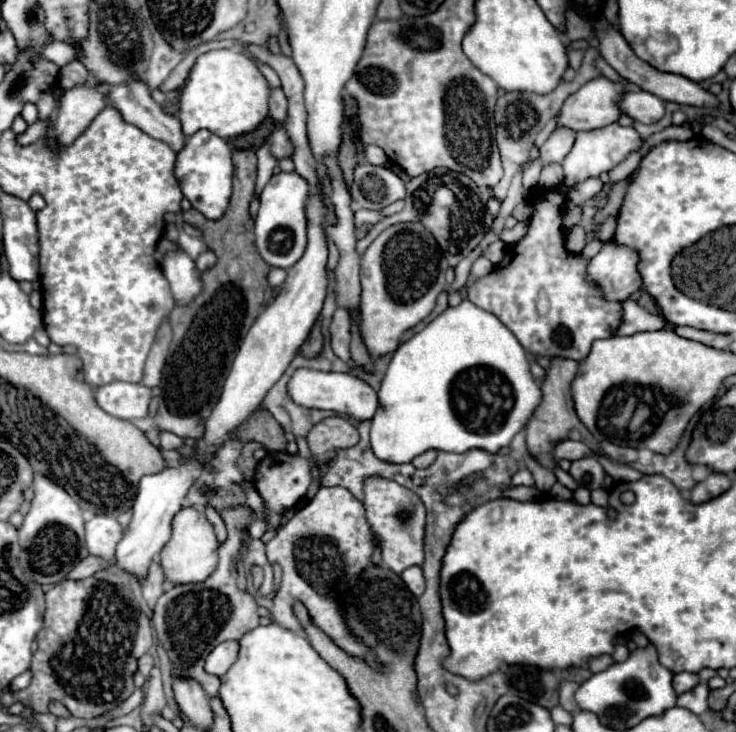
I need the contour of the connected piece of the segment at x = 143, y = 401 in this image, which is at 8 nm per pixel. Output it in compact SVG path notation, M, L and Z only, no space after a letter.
M113 381L95 389L97 405L113 417L133 421L147 417L151 389L141 383Z

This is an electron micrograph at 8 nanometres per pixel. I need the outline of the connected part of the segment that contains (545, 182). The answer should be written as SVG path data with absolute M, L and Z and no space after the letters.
M547 165L541 171L541 179L539 179L539 187L545 191L553 191L563 183L563 169L561 165Z

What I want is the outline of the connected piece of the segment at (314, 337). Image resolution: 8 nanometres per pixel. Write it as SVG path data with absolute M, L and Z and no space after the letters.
M315 325L315 327L311 329L309 339L307 339L307 341L303 343L303 347L299 349L299 353L305 355L305 357L315 357L315 355L319 355L321 345L323 345L323 337L321 337L321 333L319 333L319 325Z

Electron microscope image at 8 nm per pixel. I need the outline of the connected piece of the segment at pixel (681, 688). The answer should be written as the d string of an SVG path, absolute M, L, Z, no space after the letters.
M677 673L673 677L673 689L677 695L693 689L697 683L699 683L699 677L695 673Z

